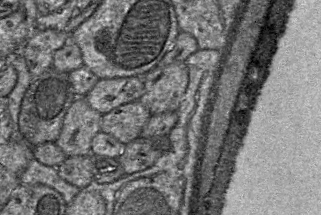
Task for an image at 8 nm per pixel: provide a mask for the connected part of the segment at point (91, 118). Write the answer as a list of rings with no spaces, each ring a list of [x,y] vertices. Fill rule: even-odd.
[[[76,97],[68,108],[56,145],[69,156],[89,156],[91,141],[100,131],[102,114],[90,107],[84,97]]]

